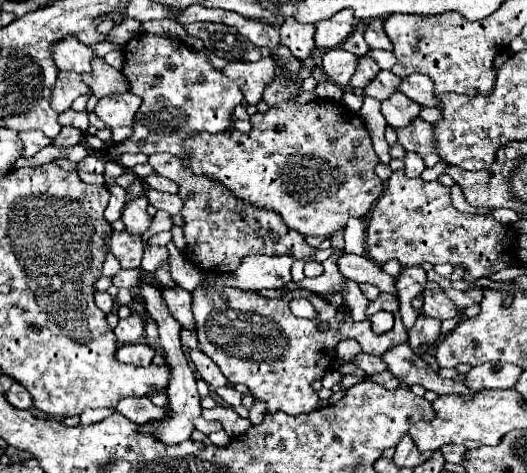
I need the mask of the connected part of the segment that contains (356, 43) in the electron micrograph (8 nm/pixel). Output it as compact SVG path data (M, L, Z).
M358 24L356 30L354 30L354 34L342 44L342 48L348 50L348 52L352 52L352 54L356 54L356 56L368 52L370 48L368 48L368 44L364 42L364 30L366 30L366 24Z

